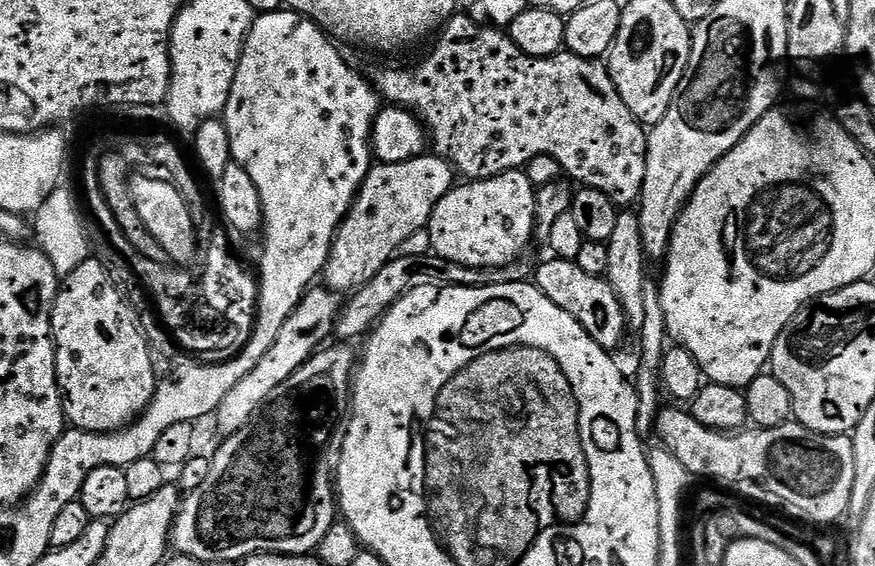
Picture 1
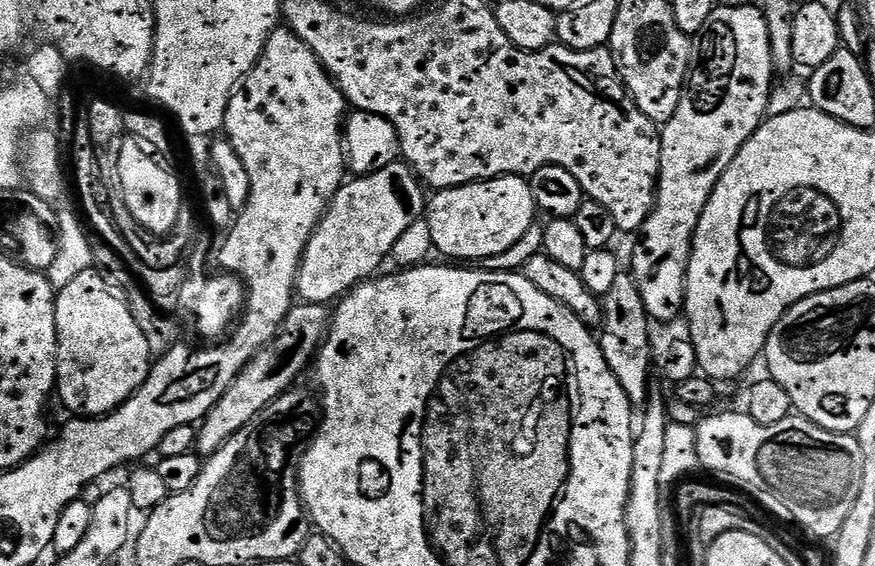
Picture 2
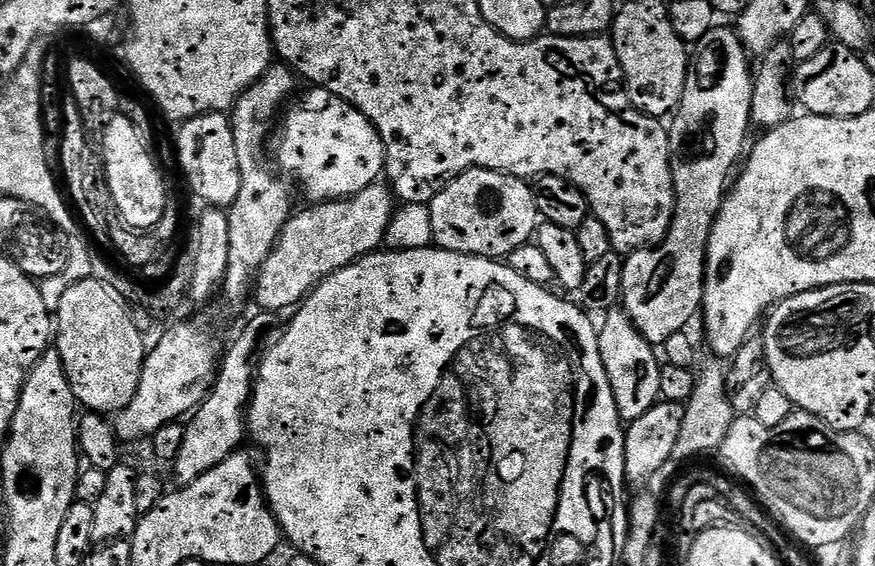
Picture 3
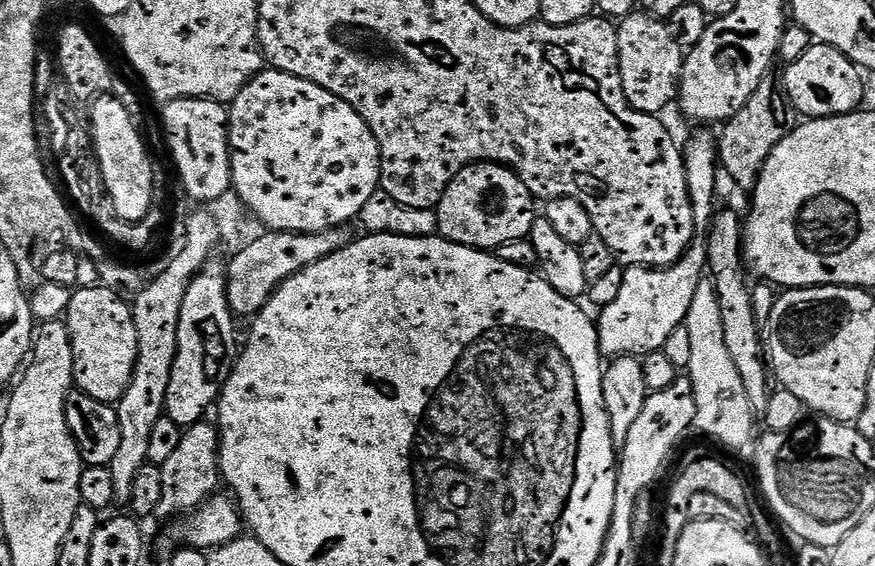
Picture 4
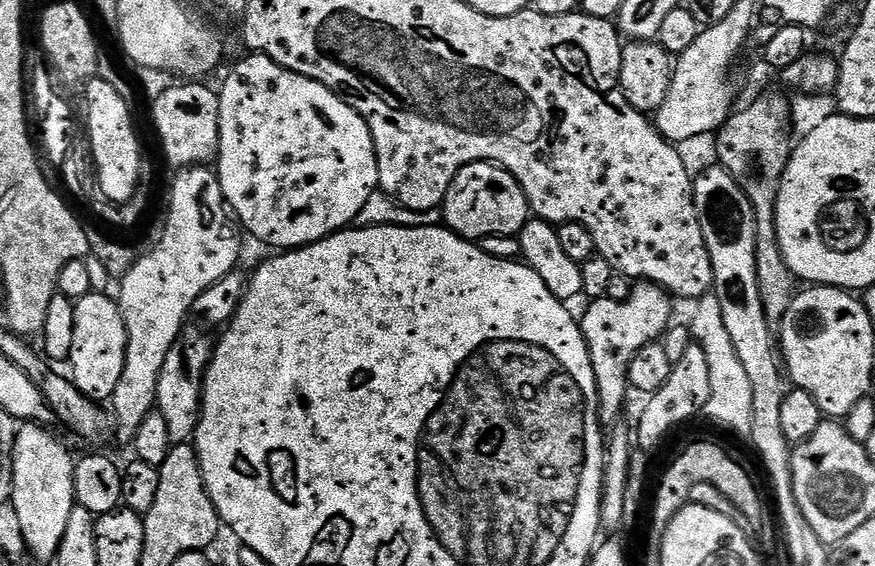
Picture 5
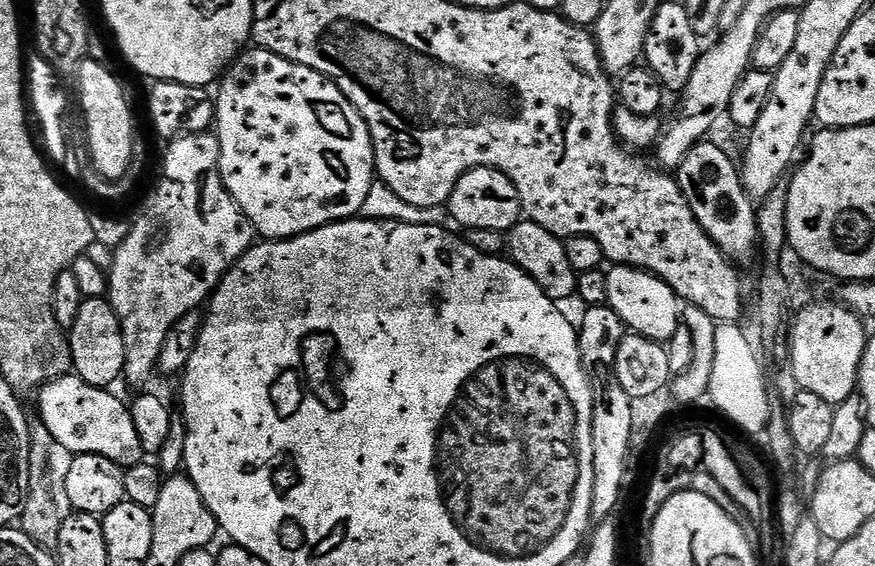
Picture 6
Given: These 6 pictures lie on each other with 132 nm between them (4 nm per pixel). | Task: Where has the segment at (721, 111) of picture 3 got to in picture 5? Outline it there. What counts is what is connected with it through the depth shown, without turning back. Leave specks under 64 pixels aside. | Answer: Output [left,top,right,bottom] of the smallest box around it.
[579,282,672,426]

